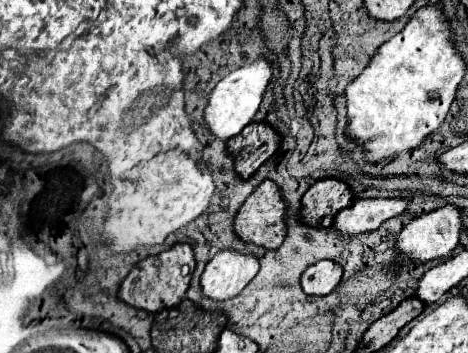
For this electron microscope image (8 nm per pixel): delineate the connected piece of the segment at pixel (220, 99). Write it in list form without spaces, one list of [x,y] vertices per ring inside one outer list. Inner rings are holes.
[[[258,59],[252,65],[244,65],[236,71],[232,71],[230,75],[226,75],[210,93],[208,97],[208,105],[204,107],[204,125],[208,129],[208,133],[216,139],[230,139],[234,135],[238,135],[256,115],[260,103],[262,103],[262,95],[264,89],[268,87],[272,77],[272,67],[266,59]]]

